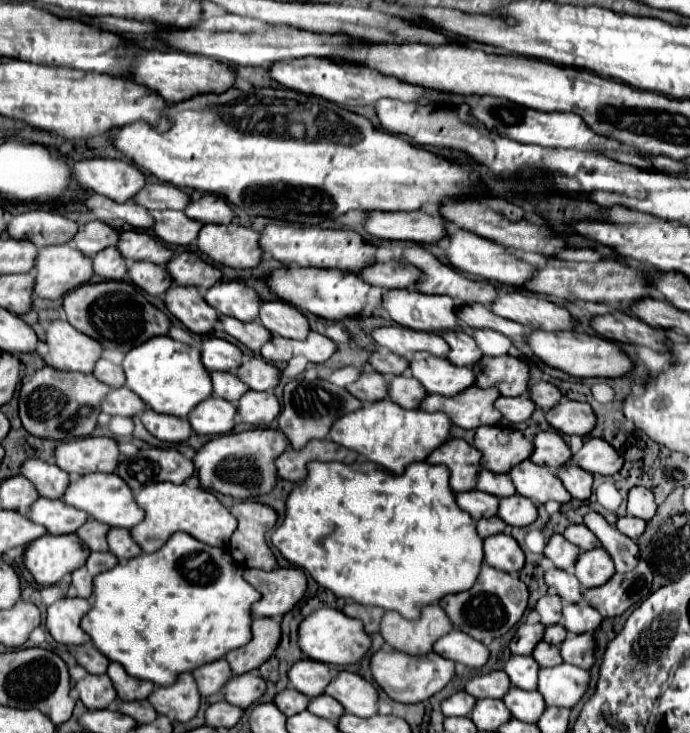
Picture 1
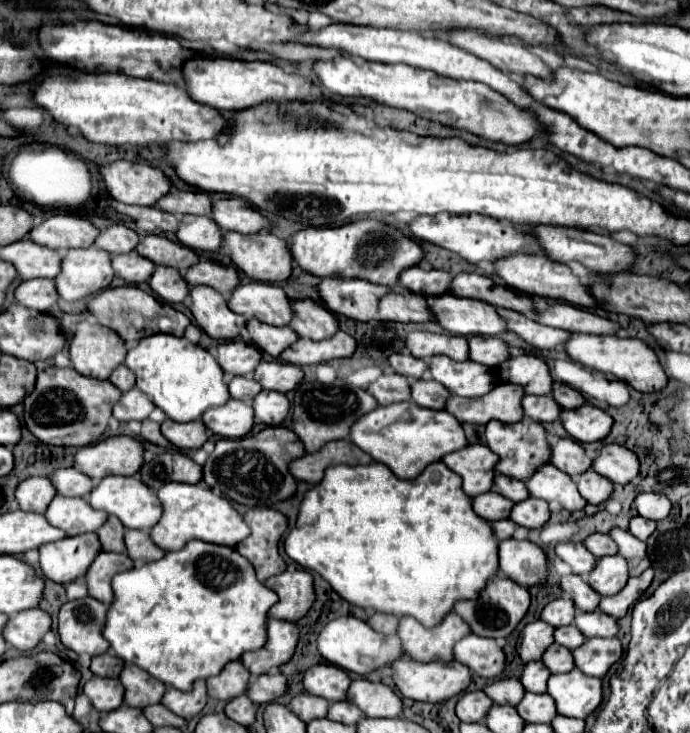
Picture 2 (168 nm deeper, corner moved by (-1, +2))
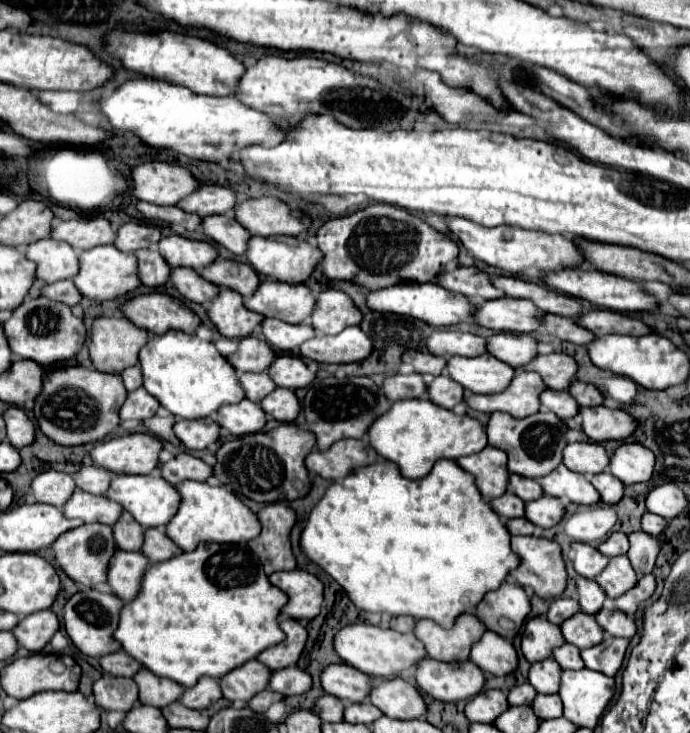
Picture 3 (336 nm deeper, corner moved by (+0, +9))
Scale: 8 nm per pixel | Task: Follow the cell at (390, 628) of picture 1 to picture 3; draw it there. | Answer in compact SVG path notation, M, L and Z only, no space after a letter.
M466 612L454 628L440 628L434 620L418 620L414 634L424 642L428 656L440 662L464 662L470 658L472 644L486 632L480 618Z

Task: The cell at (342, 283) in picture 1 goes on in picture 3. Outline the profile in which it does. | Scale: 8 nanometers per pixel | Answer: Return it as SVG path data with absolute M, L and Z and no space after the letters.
M424 282L424 284L396 284L390 288L374 290L368 296L368 306L376 312L394 312L402 316L412 316L418 320L424 320L432 326L454 326L462 318L472 316L472 302L456 292L450 292L442 288L436 282Z

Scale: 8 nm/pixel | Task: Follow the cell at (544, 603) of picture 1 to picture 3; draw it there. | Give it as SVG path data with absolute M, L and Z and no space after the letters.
M556 598L556 600L550 604L550 610L548 610L546 618L548 618L552 624L560 626L564 620L568 620L570 616L574 616L578 610L580 610L580 606L578 606L576 600L572 600L572 598Z

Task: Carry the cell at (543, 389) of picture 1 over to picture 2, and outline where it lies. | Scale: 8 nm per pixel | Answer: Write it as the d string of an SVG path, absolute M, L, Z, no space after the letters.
M555 383L551 395L563 409L573 409L573 407L579 407L585 403L585 397L577 389L563 385L563 383Z

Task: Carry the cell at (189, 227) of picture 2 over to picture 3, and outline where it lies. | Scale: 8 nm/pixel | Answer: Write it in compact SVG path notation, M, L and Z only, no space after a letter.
M232 212L206 216L202 220L202 230L208 238L222 244L230 252L242 256L248 250L248 230L234 218Z

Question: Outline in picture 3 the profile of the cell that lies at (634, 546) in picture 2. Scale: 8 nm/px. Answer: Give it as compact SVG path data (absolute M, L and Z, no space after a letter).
M634 532L628 538L630 538L628 558L632 562L632 568L636 570L638 576L650 574L654 568L656 556L660 552L660 540L646 532Z

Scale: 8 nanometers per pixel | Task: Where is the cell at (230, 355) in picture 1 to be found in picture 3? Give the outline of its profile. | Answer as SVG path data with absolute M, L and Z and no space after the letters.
M256 336L242 338L238 344L238 354L228 356L230 364L238 372L266 372L274 358L276 358L274 348L266 340Z

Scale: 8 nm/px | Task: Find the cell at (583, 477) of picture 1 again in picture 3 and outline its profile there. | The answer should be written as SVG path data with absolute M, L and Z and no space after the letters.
M602 472L602 474L594 474L590 476L592 486L600 492L602 502L606 504L618 504L624 496L624 484L620 480L616 480L616 476L612 476L612 472Z

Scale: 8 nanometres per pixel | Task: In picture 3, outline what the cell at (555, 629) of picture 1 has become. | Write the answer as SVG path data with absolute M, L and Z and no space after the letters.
M576 612L560 628L562 628L566 642L578 646L580 650L592 648L604 640L604 630L596 624L594 616L584 614L584 612Z

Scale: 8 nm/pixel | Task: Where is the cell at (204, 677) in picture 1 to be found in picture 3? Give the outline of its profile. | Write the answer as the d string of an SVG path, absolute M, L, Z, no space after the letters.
M250 660L242 668L236 668L220 678L222 694L230 702L242 700L246 704L252 696L256 696L256 692L262 692L268 686L270 674L272 670L268 666L258 660Z

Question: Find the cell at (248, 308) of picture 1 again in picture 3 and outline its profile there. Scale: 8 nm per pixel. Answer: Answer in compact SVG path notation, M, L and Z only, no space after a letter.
M262 284L254 296L244 298L248 310L266 318L278 318L288 324L302 324L310 320L316 298L306 284Z

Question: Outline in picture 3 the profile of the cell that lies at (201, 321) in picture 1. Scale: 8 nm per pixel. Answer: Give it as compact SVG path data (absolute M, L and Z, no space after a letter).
M228 288L220 290L218 298L208 308L208 316L226 338L246 338L264 320L264 316L244 308L242 296Z

